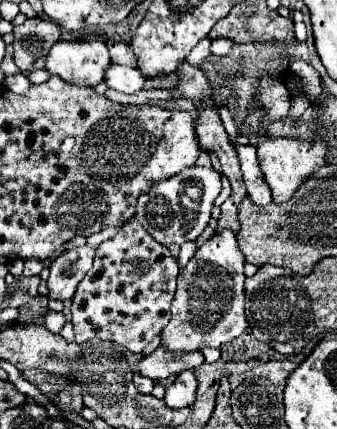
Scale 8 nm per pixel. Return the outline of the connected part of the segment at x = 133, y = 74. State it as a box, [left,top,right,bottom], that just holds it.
[104,65,144,93]

